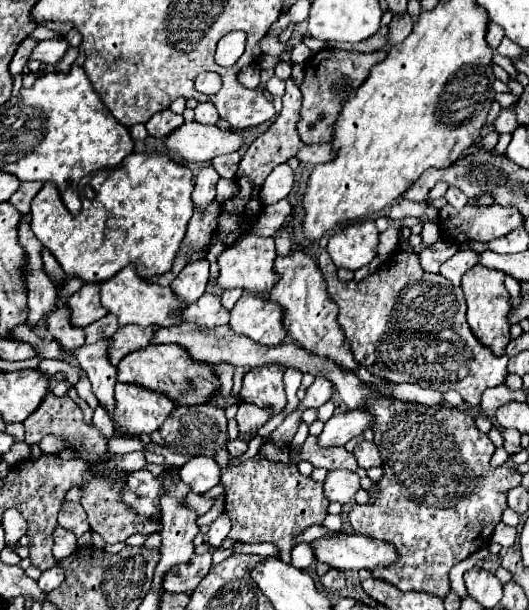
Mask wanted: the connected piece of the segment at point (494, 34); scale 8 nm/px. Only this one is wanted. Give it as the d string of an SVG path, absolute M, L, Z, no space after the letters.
M490 21L490 23L488 23L488 31L486 31L486 41L488 41L488 45L490 45L492 49L496 49L496 47L500 45L502 37L504 37L504 31L502 31L494 21Z

